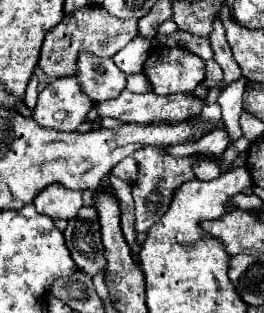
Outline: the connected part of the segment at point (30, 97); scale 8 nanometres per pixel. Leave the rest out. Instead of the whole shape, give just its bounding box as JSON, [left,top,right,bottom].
[25,75,39,111]

